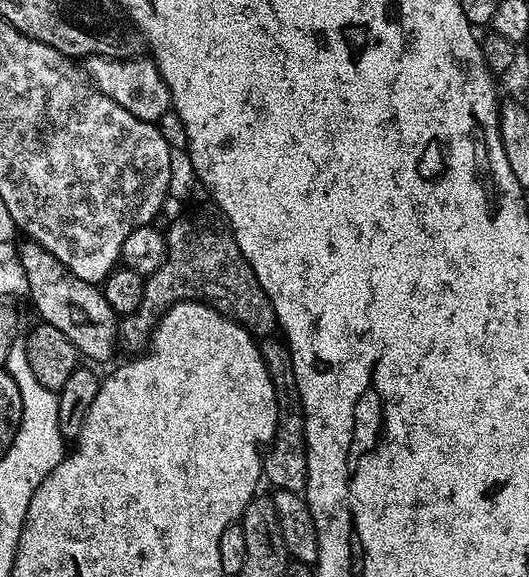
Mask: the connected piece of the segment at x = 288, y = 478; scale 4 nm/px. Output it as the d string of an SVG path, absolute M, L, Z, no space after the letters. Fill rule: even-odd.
M267 337L259 343L259 352L269 369L269 377L275 386L275 396L279 398L279 427L269 446L262 452L263 475L272 483L275 491L307 490L307 438L303 432L303 412L300 410L299 390L295 384L291 348L282 338Z

